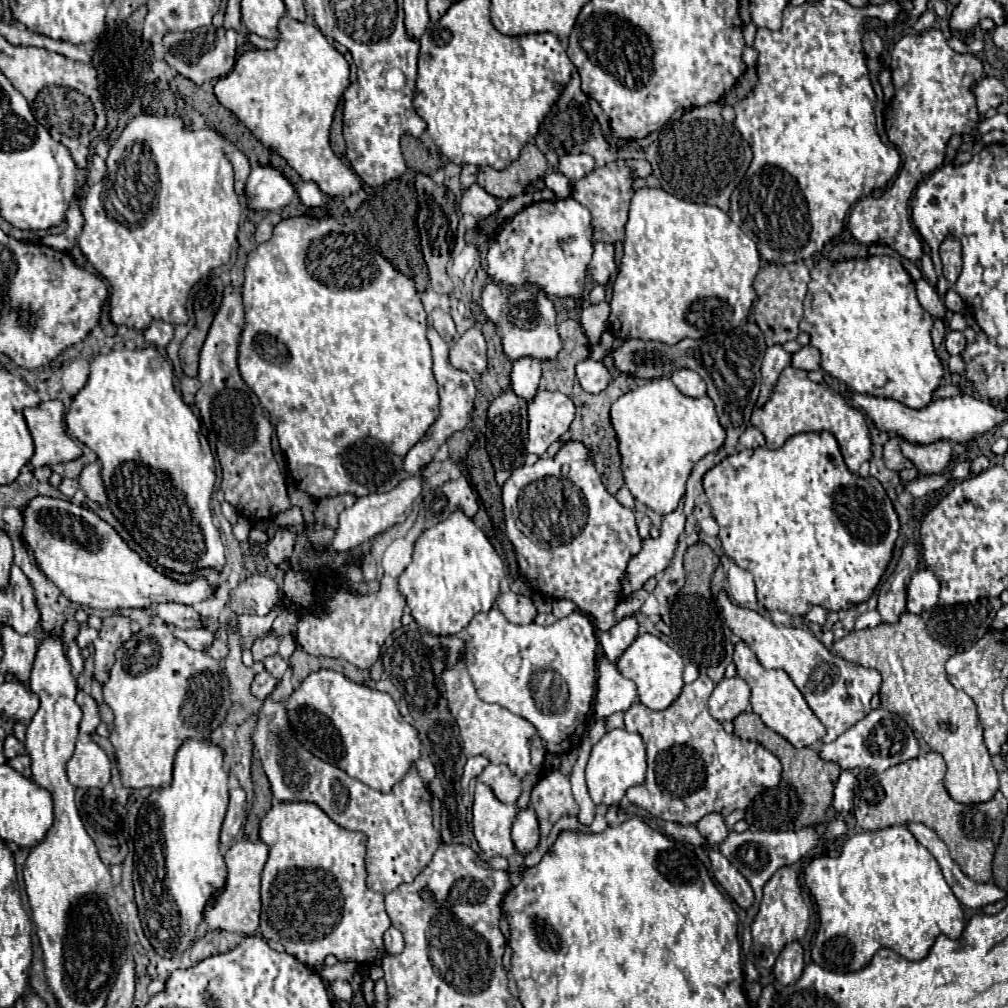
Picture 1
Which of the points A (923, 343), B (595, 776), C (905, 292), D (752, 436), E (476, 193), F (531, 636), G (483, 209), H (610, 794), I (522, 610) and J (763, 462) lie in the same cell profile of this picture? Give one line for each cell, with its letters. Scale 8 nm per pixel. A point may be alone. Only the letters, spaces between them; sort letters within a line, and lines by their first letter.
A C
B H
D
E G
F
I
J

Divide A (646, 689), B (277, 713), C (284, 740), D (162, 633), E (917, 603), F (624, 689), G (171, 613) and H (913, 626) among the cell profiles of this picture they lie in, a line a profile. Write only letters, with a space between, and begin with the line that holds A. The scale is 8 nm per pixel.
A
B C
D
E
F
G
H

